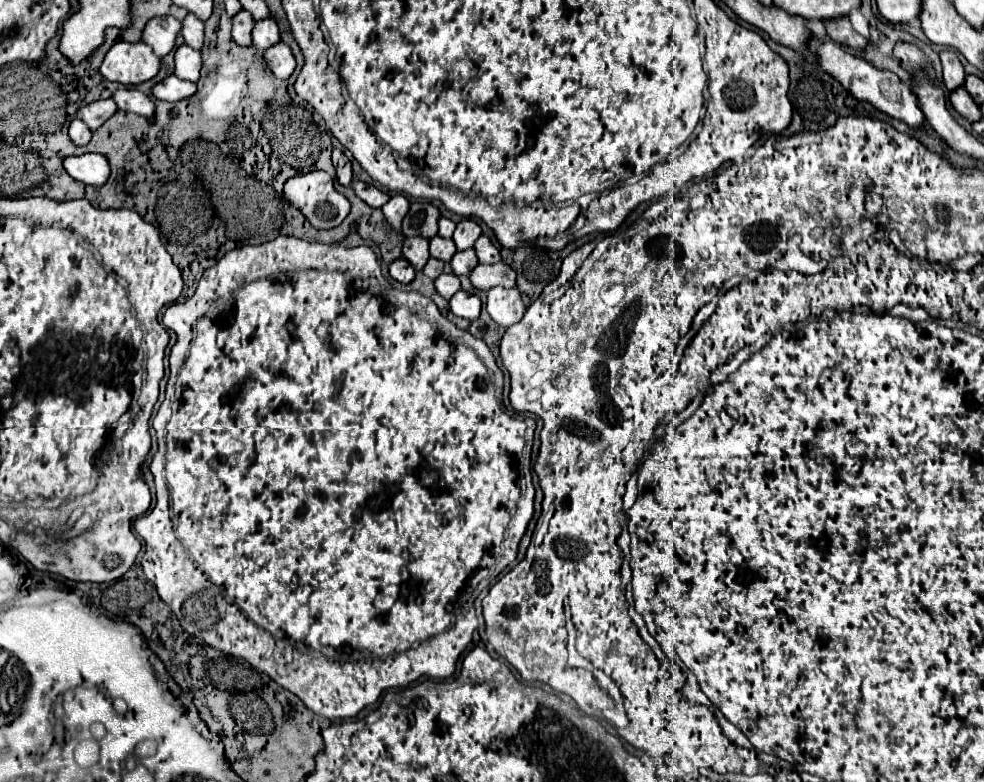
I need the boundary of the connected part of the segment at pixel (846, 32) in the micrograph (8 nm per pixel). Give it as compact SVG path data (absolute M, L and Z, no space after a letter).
M837 18L837 20L825 20L825 30L827 34L843 46L855 48L855 50L865 50L865 46L869 44L867 38L863 38L861 34L857 34L849 22L849 18Z

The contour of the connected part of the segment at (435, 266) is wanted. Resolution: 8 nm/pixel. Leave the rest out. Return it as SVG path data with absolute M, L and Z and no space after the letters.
M431 258L431 260L425 264L423 274L429 276L431 280L435 280L435 278L443 272L443 266L445 266L445 262L441 262L441 260L437 260L437 258Z

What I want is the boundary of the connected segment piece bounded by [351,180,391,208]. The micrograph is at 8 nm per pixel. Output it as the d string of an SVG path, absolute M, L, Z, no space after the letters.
M359 180L351 182L351 188L353 188L355 194L357 194L363 202L367 202L371 208L381 208L381 206L391 198L387 192L379 190L377 186L365 184L365 182L359 182Z

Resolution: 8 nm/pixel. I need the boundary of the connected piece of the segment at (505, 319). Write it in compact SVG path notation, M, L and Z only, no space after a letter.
M497 286L487 292L487 312L503 328L509 328L511 324L517 324L525 312L525 306L521 302L521 296L517 288L503 288Z

